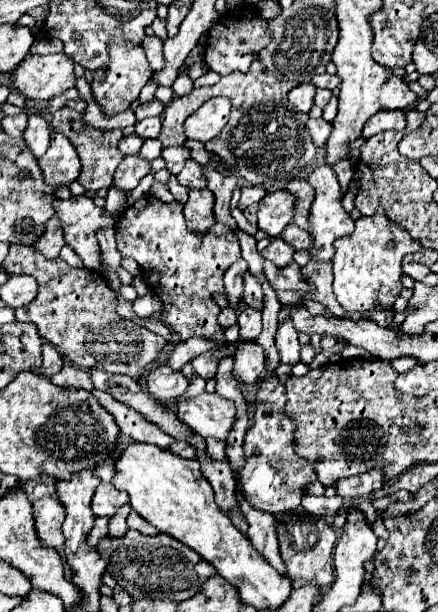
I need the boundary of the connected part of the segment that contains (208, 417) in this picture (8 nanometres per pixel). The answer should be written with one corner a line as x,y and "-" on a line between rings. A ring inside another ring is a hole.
201,393
195,397
177,397
177,417
185,421
201,437
217,437
225,441
233,427
233,401
217,393

